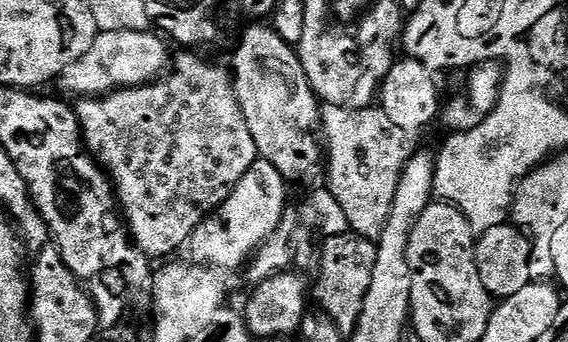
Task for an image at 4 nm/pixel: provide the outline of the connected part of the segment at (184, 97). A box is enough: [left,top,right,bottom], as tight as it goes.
[75,50,258,256]

